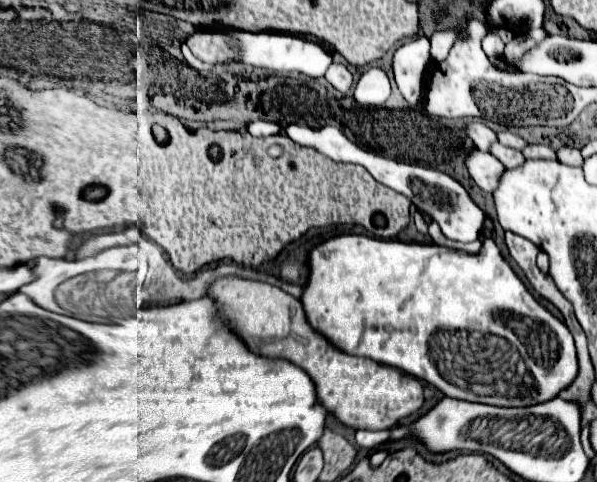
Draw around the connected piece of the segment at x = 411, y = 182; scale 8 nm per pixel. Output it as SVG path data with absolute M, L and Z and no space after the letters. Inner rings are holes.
M343 136L343 162L361 164L363 168L369 170L369 174L377 182L381 182L381 184L393 188L395 192L407 196L415 208L419 208L423 214L427 214L431 220L435 220L439 224L441 232L449 240L473 242L481 236L481 228L485 224L485 212L471 200L467 190L457 180L447 176L445 172L423 168L419 164L405 164L405 162L383 158L381 154L373 154L373 152L367 152L367 150L355 146L345 136Z

